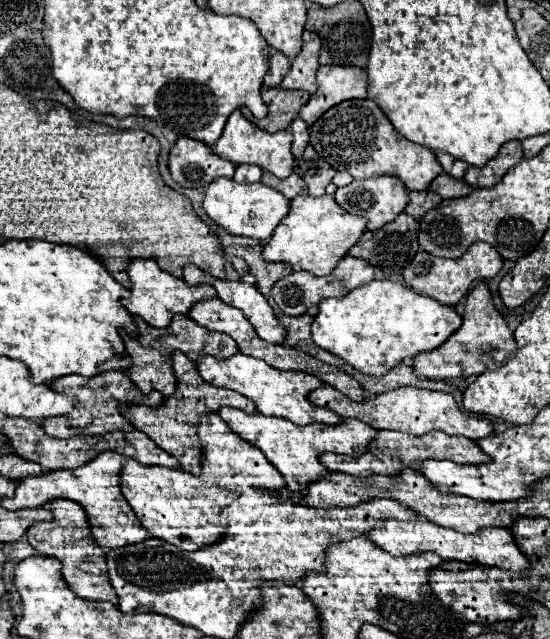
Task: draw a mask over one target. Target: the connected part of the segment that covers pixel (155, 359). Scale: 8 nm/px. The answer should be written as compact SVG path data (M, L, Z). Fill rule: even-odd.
M175 314L167 328L153 328L139 318L133 318L133 322L137 328L137 332L133 336L129 336L125 330L121 330L121 338L125 340L125 350L131 358L131 366L125 372L135 382L135 386L139 386L145 394L151 390L159 390L163 396L171 396L171 392L175 390L175 376L171 370L169 356L175 350L181 350L191 360L195 360L195 356L203 356L203 354L227 358L237 352L237 344L235 344L235 340L231 340L231 336L207 330L183 314Z

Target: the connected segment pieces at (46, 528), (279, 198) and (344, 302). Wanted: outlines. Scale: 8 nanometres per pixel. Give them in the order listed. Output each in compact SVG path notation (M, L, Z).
M51 500L49 510L53 514L53 520L49 522L35 522L29 530L27 530L27 540L29 544L39 550L39 554L47 554L53 556L61 562L61 570L63 570L63 580L67 582L67 586L81 598L91 600L91 602L99 602L99 600L107 600L111 604L117 604L117 596L115 590L111 588L109 576L107 576L107 564L105 564L105 556L103 556L103 548L99 548L89 534L89 524L87 524L87 514L83 512L83 508L71 500Z
M215 178L209 184L209 188L205 190L203 208L205 208L207 216L231 236L269 240L273 230L281 222L281 218L289 212L289 200L281 192L277 192L261 182L237 184L231 178Z
M373 280L365 286L351 290L343 298L325 298L319 302L317 308L319 308L319 312L311 324L313 342L319 348L343 358L355 370L359 370L363 374L371 374L371 376L373 374L383 376L383 372L391 370L401 360L441 346L461 326L461 316L455 312L455 308L441 306L437 300L417 294L411 288L407 288L399 282L391 282L391 280Z

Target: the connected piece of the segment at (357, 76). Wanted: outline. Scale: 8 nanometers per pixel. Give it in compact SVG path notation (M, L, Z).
M321 66L317 70L317 92L301 108L299 118L311 126L325 110L349 100L367 96L367 74L355 66Z

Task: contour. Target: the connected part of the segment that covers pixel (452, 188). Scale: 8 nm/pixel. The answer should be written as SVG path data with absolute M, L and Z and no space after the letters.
M439 174L439 176L431 182L429 190L437 192L441 198L459 198L459 196L467 196L467 194L471 194L473 188L467 186L463 180L451 178L449 174Z

